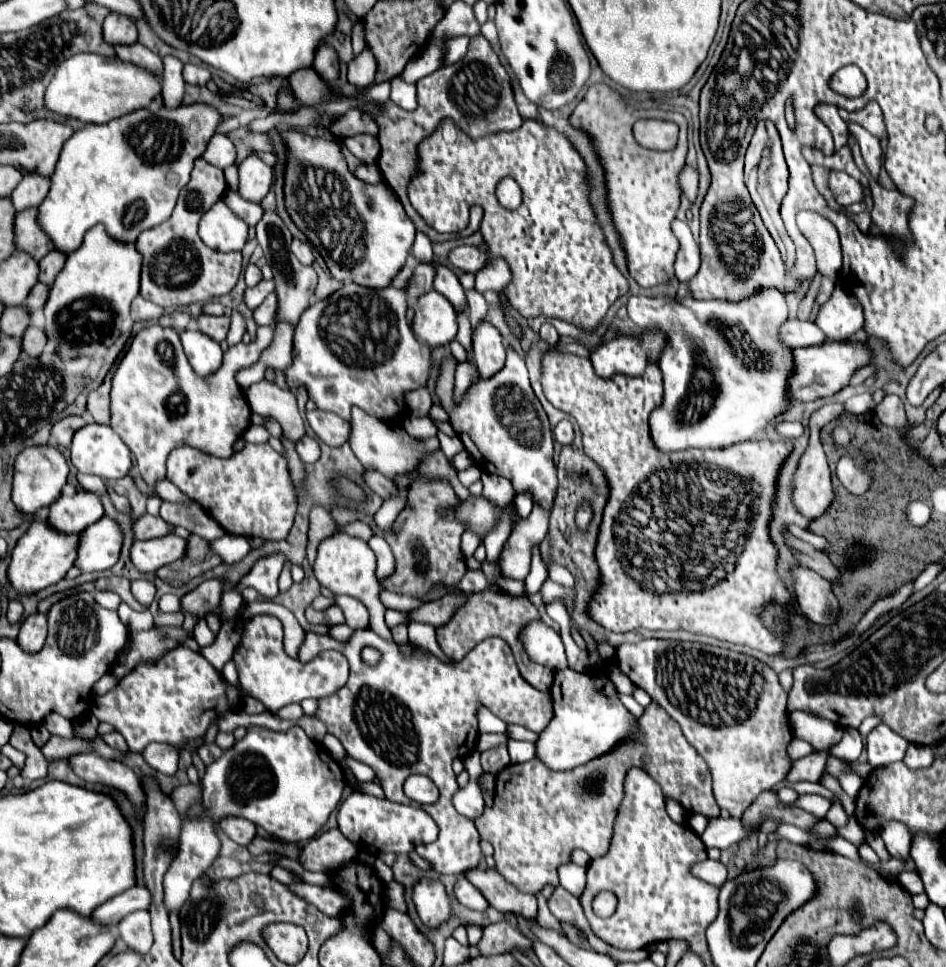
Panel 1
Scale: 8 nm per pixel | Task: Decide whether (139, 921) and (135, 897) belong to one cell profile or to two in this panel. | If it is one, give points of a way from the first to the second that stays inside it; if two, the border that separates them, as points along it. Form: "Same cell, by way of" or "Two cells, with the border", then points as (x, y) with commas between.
Two cells, with the border (116, 929), (119, 921), (124, 919), (129, 913), (147, 910)

